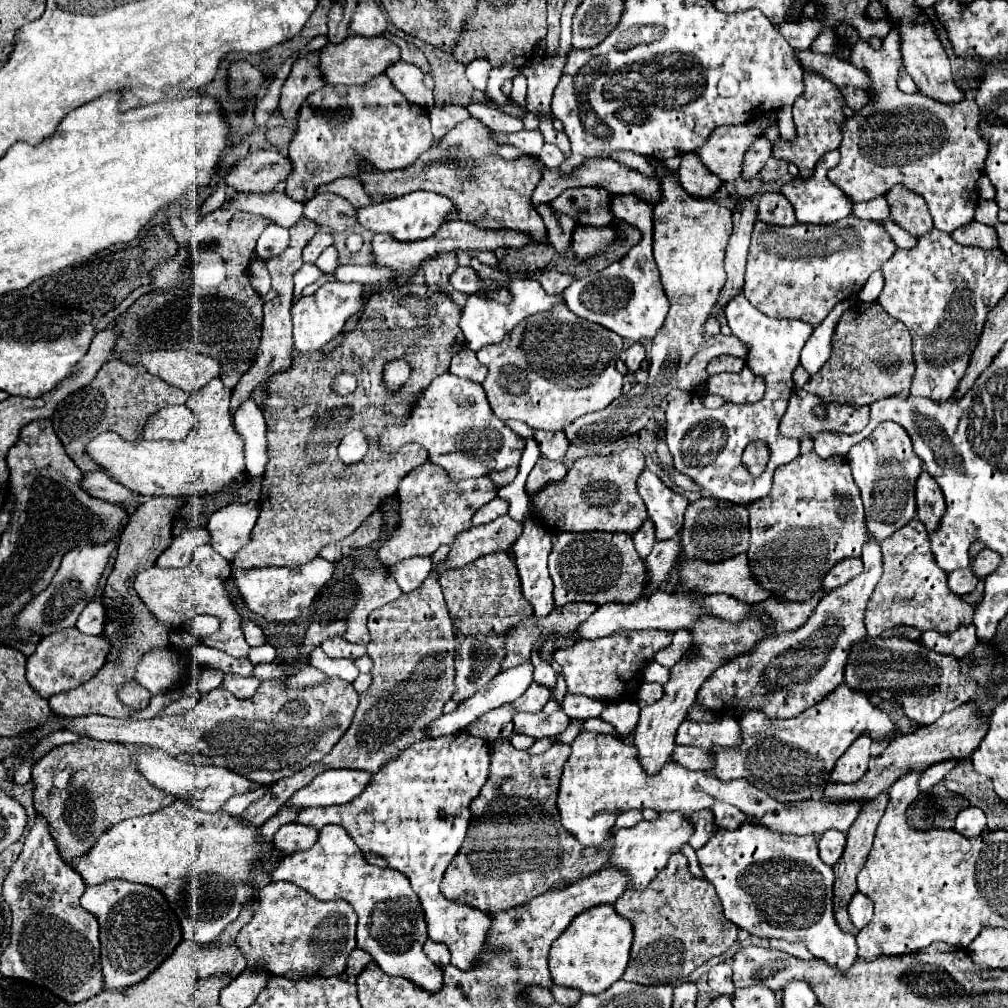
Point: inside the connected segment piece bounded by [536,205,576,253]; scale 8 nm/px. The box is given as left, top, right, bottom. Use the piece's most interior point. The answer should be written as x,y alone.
560,226

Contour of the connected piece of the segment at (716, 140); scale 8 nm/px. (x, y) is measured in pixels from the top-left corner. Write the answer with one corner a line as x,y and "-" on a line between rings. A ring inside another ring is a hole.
768,119
720,127
716,129
716,133
712,133
712,137
708,137
708,141
696,151
696,155
722,181
734,181
742,175
744,153
752,147
752,141
768,127

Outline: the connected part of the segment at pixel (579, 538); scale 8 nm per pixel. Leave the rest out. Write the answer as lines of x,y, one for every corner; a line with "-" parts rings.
552,533
550,577
554,581
554,603
562,607
572,601
596,605
630,603
642,595
646,583
646,565
626,533

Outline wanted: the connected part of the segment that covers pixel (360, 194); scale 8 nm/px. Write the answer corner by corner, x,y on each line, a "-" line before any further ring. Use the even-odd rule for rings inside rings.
336,179
332,183
326,183
322,187
316,189
316,195
318,193
334,193
346,201
350,201
354,207
366,207
372,203
372,197
364,191
364,185
360,179

